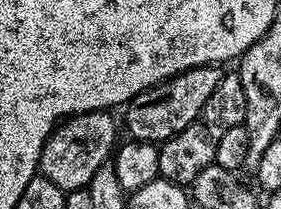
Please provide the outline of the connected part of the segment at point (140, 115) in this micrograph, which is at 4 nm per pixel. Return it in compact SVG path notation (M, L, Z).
M202 65L186 69L185 72L178 73L177 76L170 77L151 89L141 91L125 106L127 129L131 132L128 134L137 141L162 143L168 141L173 135L185 131L189 123L199 118L201 107L205 107L209 95L213 95L220 76L220 70L216 66Z

